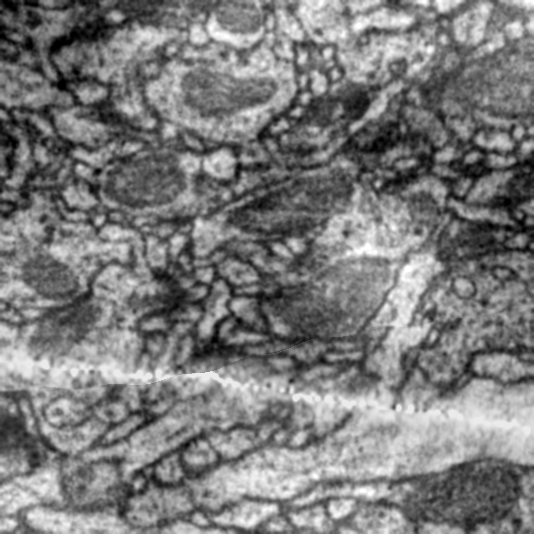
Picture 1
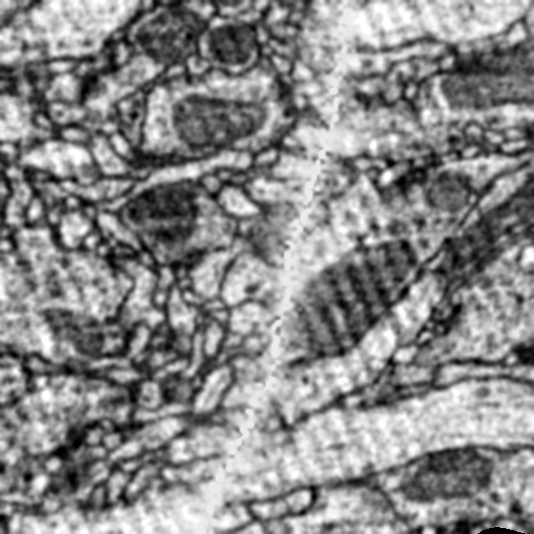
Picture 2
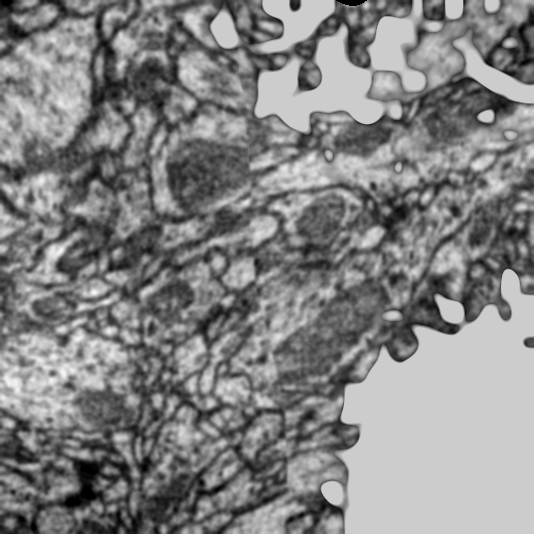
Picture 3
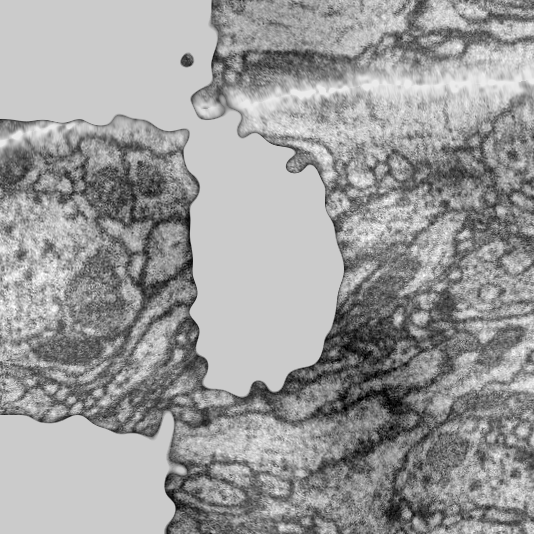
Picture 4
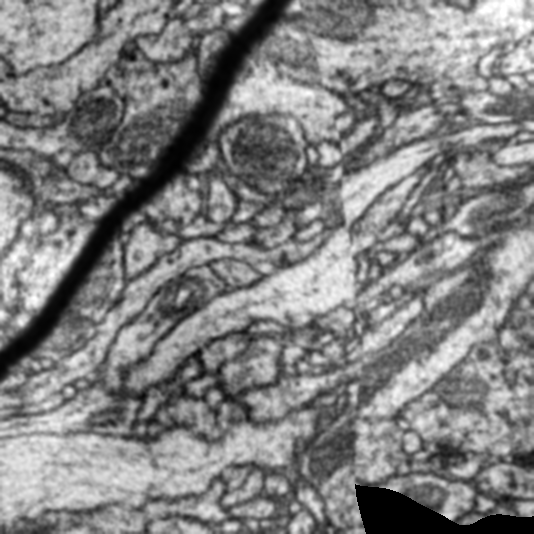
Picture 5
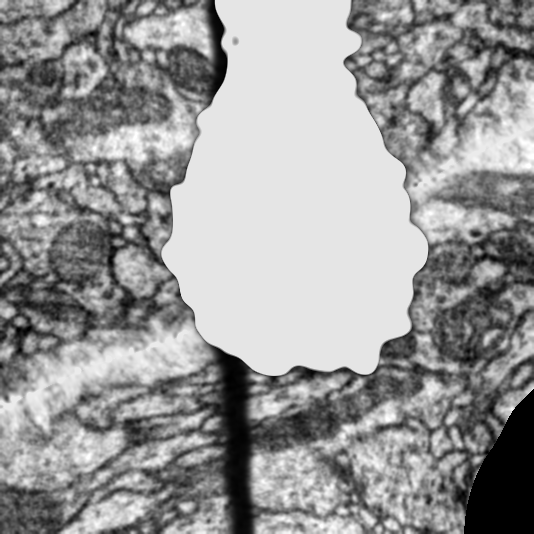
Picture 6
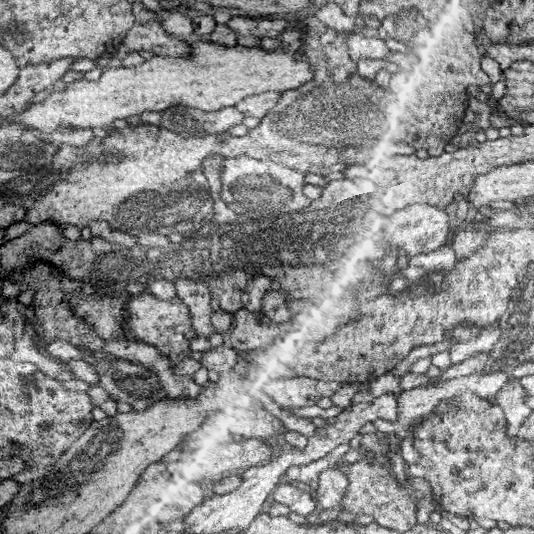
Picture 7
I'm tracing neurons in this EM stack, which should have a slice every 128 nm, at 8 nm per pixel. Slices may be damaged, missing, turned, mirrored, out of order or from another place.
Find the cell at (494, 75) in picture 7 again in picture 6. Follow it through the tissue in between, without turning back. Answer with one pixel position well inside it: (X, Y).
(463, 53)

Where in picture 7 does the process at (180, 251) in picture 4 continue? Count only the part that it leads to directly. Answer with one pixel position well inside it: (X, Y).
(166, 325)

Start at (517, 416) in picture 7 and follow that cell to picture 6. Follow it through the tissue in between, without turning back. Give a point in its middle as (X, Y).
(295, 470)

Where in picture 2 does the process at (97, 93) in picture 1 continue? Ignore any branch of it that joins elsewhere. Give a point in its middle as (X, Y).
(110, 165)

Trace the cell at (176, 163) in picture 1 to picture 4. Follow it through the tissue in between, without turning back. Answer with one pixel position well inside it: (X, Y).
(169, 189)

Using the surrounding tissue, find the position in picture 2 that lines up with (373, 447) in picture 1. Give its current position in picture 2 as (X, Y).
(334, 441)

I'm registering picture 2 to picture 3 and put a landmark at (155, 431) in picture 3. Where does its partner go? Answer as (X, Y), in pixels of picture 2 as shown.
(154, 361)

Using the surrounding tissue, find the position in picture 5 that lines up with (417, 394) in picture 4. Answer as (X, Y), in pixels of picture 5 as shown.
(426, 331)

